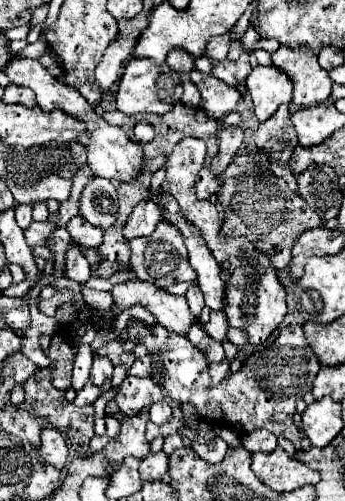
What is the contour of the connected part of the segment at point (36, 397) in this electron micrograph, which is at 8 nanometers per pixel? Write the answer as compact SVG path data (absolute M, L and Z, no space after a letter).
M43 368L40 369L38 374L34 375L34 378L26 380L24 384L24 390L26 390L26 406L30 408L30 412L34 412L36 416L44 418L46 422L50 422L56 430L60 430L70 446L78 452L78 454L90 454L90 440L94 438L94 414L92 414L92 406L86 404L82 408L78 408L74 402L68 402L66 400L66 392L62 390L56 390L54 384L51 382L50 374L52 369Z

